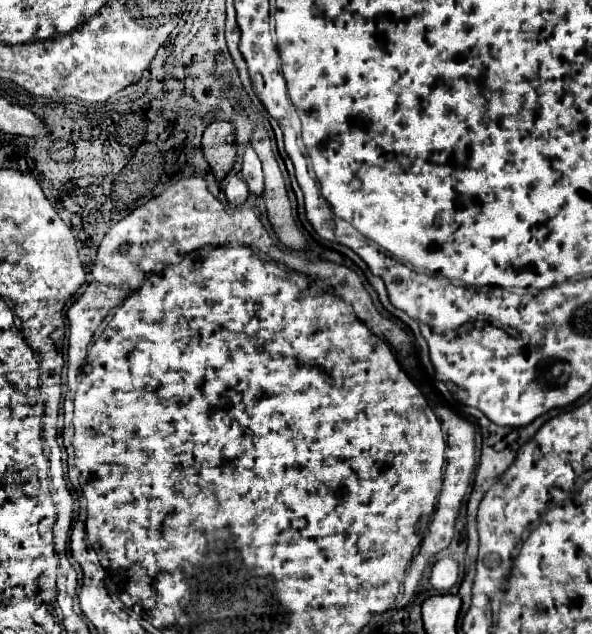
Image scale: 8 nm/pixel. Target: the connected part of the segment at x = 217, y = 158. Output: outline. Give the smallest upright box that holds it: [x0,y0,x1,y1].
[202,122,236,180]

